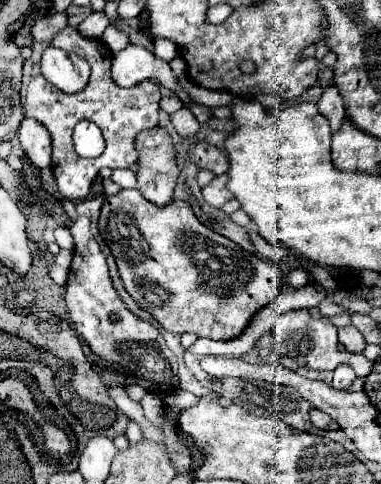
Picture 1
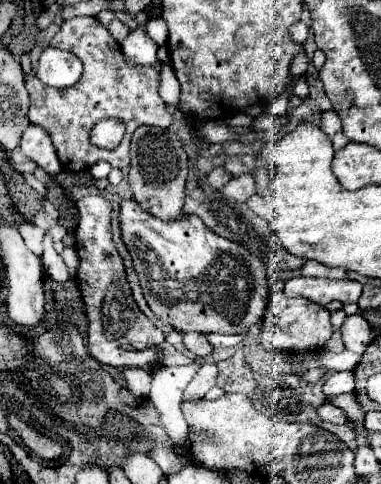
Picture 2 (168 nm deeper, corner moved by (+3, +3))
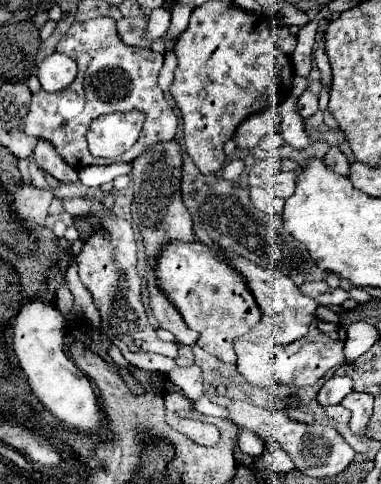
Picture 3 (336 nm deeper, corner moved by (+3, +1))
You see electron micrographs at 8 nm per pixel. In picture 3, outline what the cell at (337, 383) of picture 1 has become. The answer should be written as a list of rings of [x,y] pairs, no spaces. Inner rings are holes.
[[[332,375],[324,385],[322,389],[318,391],[318,401],[320,405],[336,405],[344,399],[344,395],[352,393],[354,391],[354,383],[350,377],[346,375]]]

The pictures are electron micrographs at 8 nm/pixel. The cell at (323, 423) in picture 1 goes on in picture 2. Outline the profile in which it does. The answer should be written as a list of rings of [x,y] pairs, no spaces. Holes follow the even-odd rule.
[[[324,403],[324,405],[320,405],[318,407],[318,415],[320,415],[320,419],[324,419],[324,421],[330,421],[330,423],[348,423],[348,419],[346,419],[346,415],[344,415],[344,411],[340,411],[336,405],[332,405],[332,403]]]

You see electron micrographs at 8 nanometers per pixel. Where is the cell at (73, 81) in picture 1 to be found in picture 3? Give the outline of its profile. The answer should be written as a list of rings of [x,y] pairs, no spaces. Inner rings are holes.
[[[52,53],[48,55],[42,65],[38,67],[38,79],[44,91],[56,93],[60,89],[66,89],[74,79],[76,79],[76,61],[62,55],[62,53]]]

